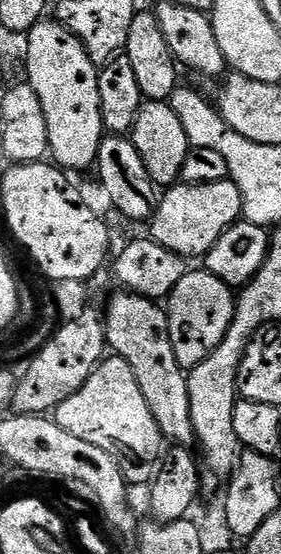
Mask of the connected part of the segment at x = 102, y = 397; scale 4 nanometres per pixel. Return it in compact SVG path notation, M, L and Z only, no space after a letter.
M118 357L104 358L89 381L55 408L53 418L65 433L73 433L73 437L81 437L81 441L89 441L89 445L97 445L97 449L105 449L110 455L124 460L140 459L143 463L151 463L156 458L156 462L165 447L161 429L157 421L153 421L149 405L145 405L145 393L141 393L133 369Z

